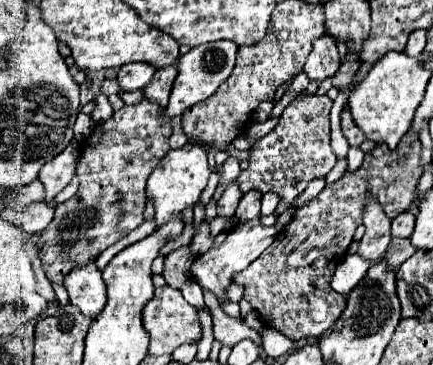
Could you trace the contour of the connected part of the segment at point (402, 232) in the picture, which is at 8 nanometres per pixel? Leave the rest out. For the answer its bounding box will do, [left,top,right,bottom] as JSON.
[393,212,415,238]

